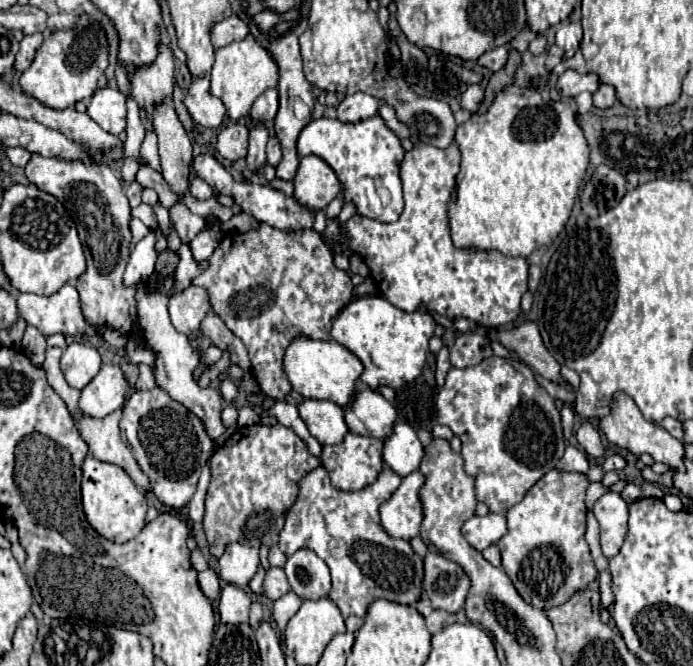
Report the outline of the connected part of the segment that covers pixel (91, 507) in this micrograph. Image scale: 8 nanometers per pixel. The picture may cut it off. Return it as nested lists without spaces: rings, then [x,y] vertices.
[[[88,455],[82,463],[82,507],[92,529],[114,543],[126,543],[134,539],[146,525],[148,501],[140,487],[128,477],[128,473],[112,463],[104,463]]]

